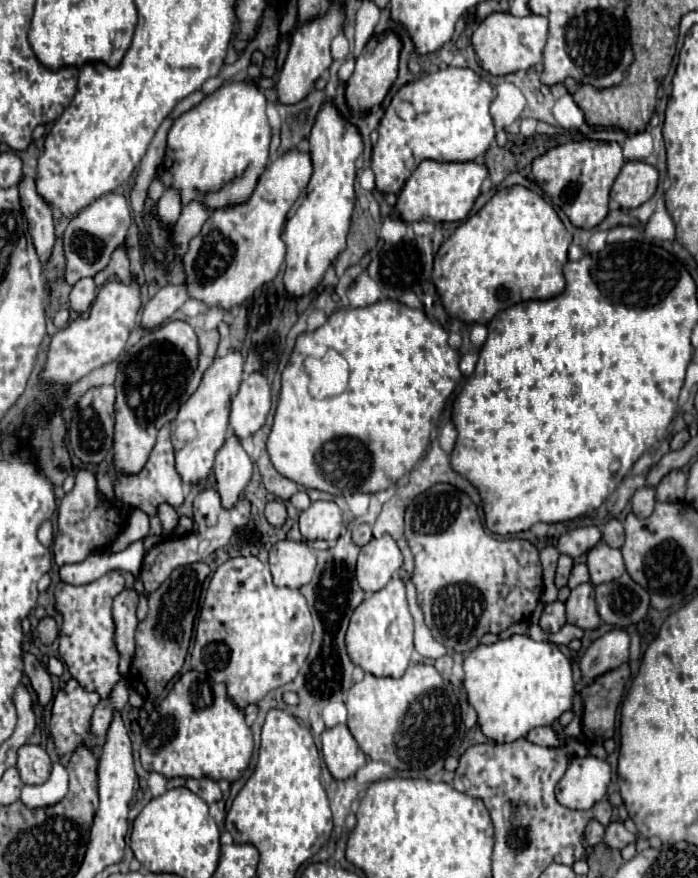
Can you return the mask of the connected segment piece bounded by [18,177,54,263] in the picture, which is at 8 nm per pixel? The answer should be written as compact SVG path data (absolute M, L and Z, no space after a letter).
M24 177L20 181L20 203L28 219L28 233L34 241L36 253L42 263L48 263L54 249L54 223L50 205L38 195L34 179Z

